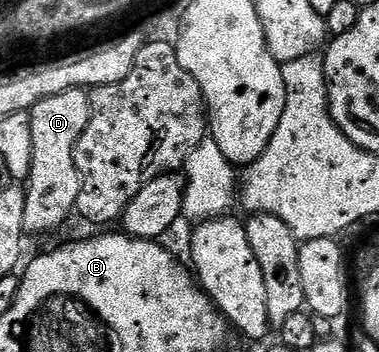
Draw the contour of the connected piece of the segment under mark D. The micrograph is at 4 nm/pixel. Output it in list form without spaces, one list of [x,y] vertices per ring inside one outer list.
[[[70,89],[61,91],[61,95],[49,95],[49,99],[41,99],[32,109],[31,126],[33,127],[33,167],[25,182],[25,219],[24,234],[51,233],[65,224],[75,213],[77,195],[81,191],[79,172],[75,166],[75,144],[81,139],[85,127],[91,118],[91,99],[86,89]]]

